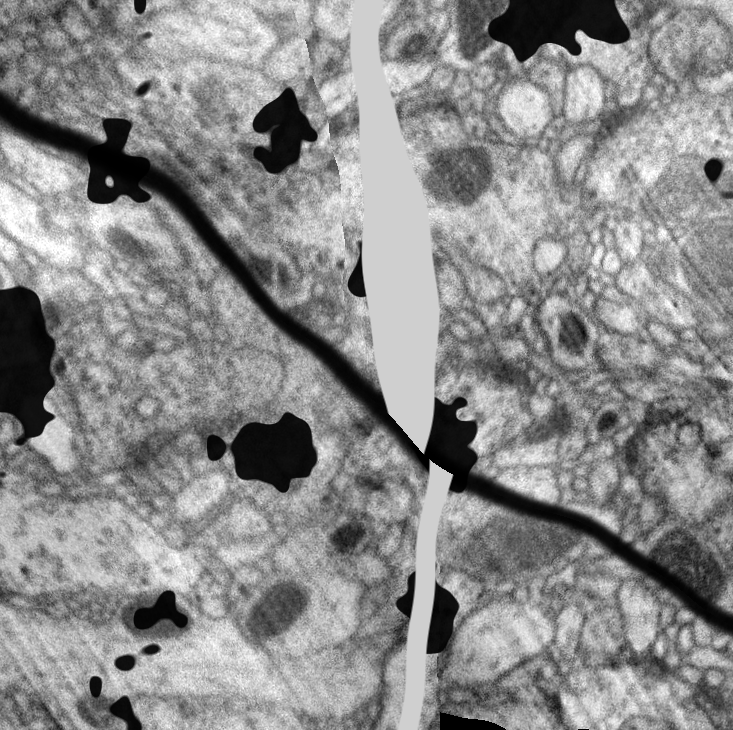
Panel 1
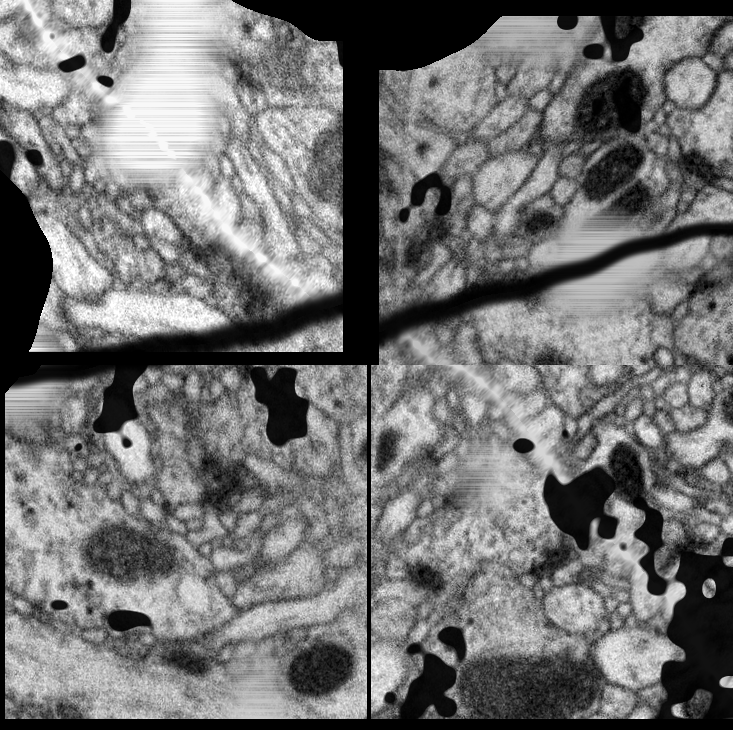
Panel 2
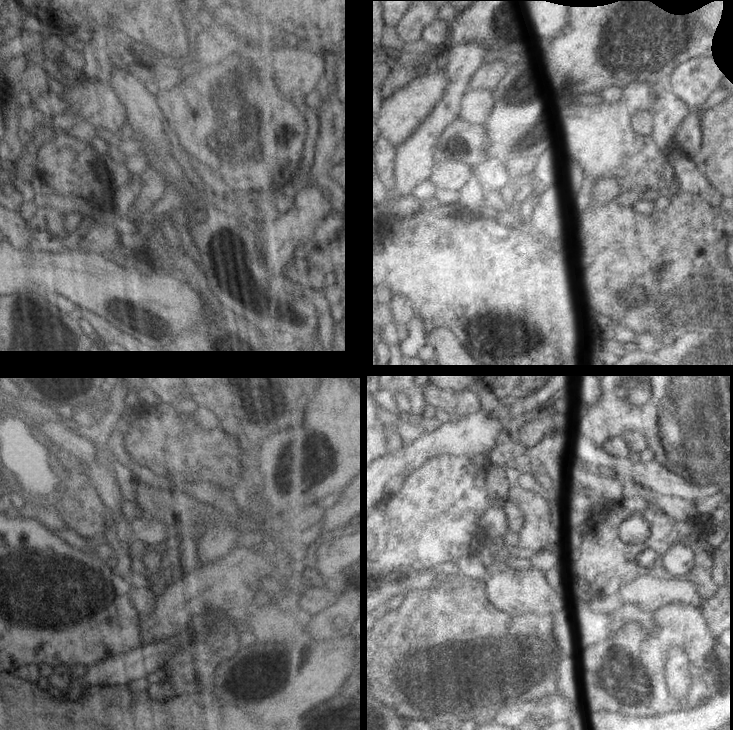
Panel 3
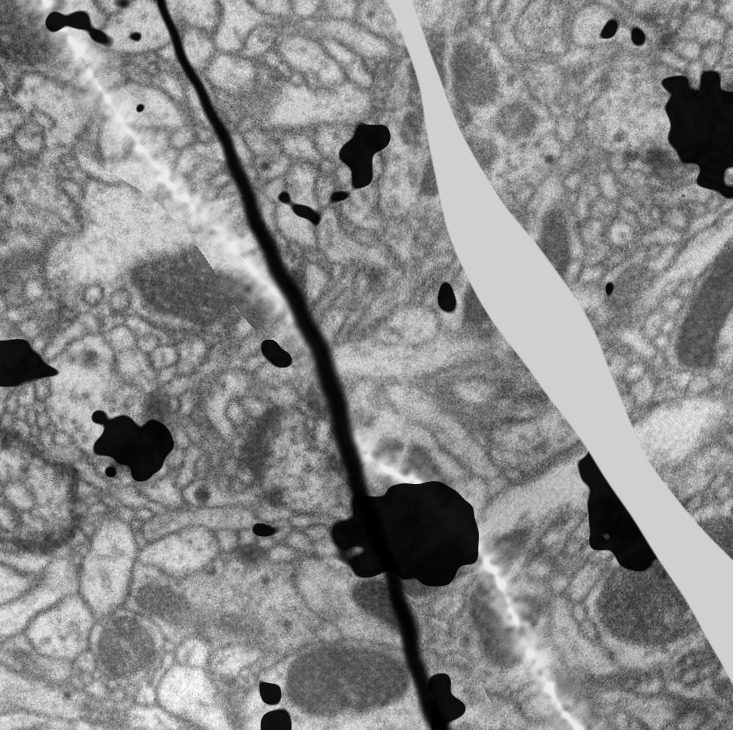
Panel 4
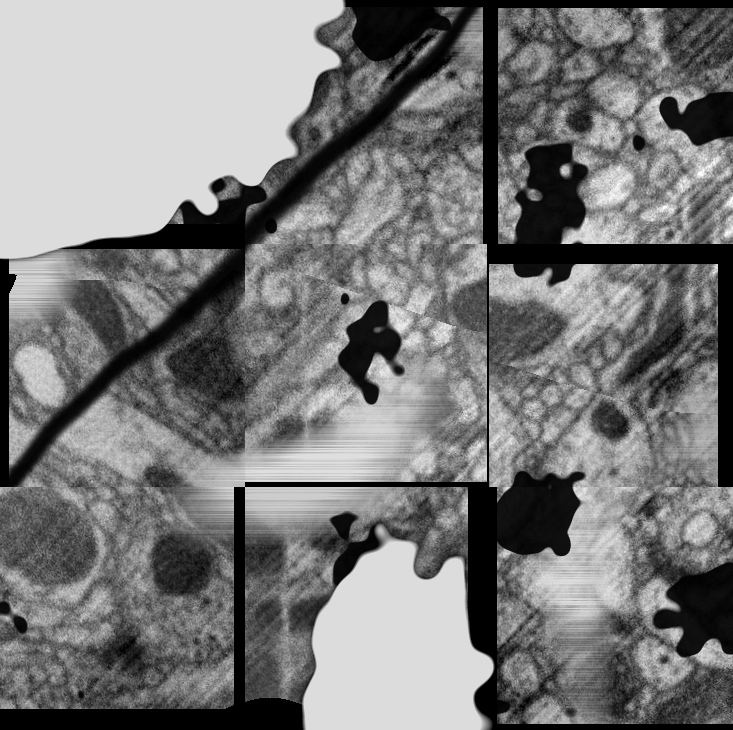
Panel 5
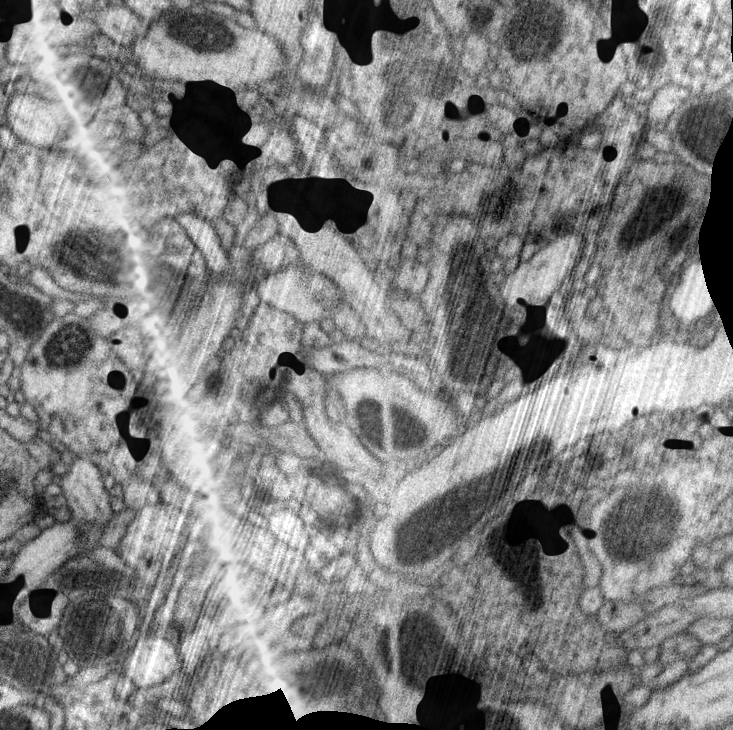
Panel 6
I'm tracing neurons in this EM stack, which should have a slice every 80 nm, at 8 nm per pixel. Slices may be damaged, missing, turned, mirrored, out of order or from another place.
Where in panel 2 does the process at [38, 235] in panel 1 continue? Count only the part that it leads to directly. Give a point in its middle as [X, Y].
[73, 270]

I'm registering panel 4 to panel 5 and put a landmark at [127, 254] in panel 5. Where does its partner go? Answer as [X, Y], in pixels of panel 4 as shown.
[658, 233]

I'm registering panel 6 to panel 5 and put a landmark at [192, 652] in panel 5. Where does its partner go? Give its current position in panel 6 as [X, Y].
[497, 636]

